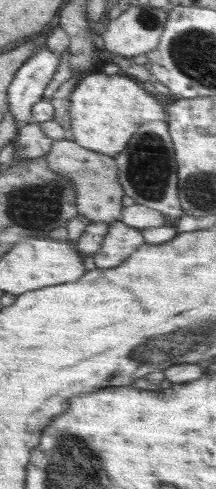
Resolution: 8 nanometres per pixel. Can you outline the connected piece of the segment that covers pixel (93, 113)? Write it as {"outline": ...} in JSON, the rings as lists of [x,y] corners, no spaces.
{"outline":[[[95,70],[82,78],[70,95],[69,119],[72,139],[88,150],[115,156],[122,152],[134,132],[150,120],[168,122],[169,115],[154,94],[142,89],[141,83],[128,75],[106,75]]]}

